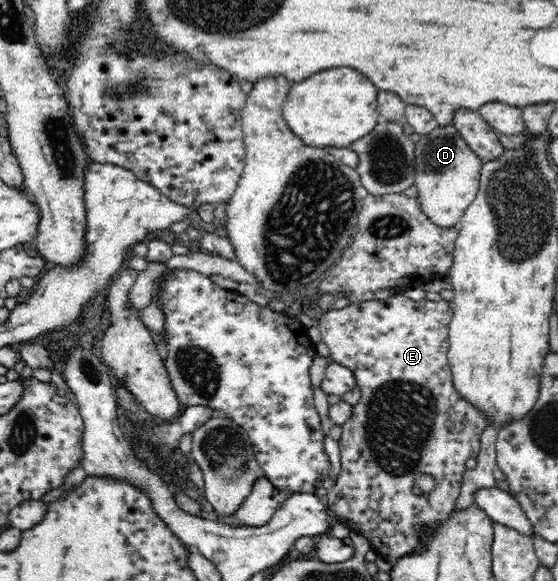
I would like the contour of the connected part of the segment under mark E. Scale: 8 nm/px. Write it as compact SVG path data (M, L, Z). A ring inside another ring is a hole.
M402 293L392 294L386 300L366 300L361 303L351 303L344 311L335 311L329 308L323 312L318 321L318 329L322 335L322 342L327 344L331 352L331 358L334 363L347 369L351 369L355 375L357 388L360 389L361 397L357 404L352 406L351 418L345 424L341 425L342 435L339 443L341 451L341 473L337 478L336 485L327 492L327 509L335 518L342 520L343 524L350 531L362 534L370 542L370 546L389 563L393 563L401 556L411 555L413 552L419 552L419 546L423 543L419 541L419 526L421 524L437 524L445 520L453 510L456 510L456 500L460 495L460 488L463 482L463 472L466 470L465 462L469 458L477 457L480 449L480 440L482 432L490 425L486 418L486 412L483 408L477 408L474 404L465 400L465 397L459 395L459 391L453 385L451 366L449 365L449 328L452 320L452 308L450 303L445 300L431 301L429 299L414 302ZM417 474L431 474L435 478L437 488L431 494L415 494L415 476Z

